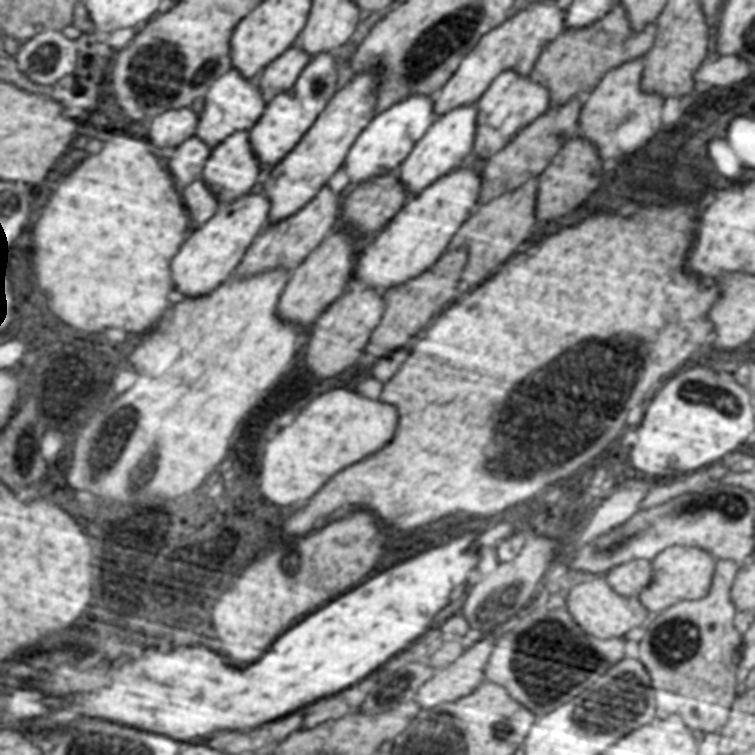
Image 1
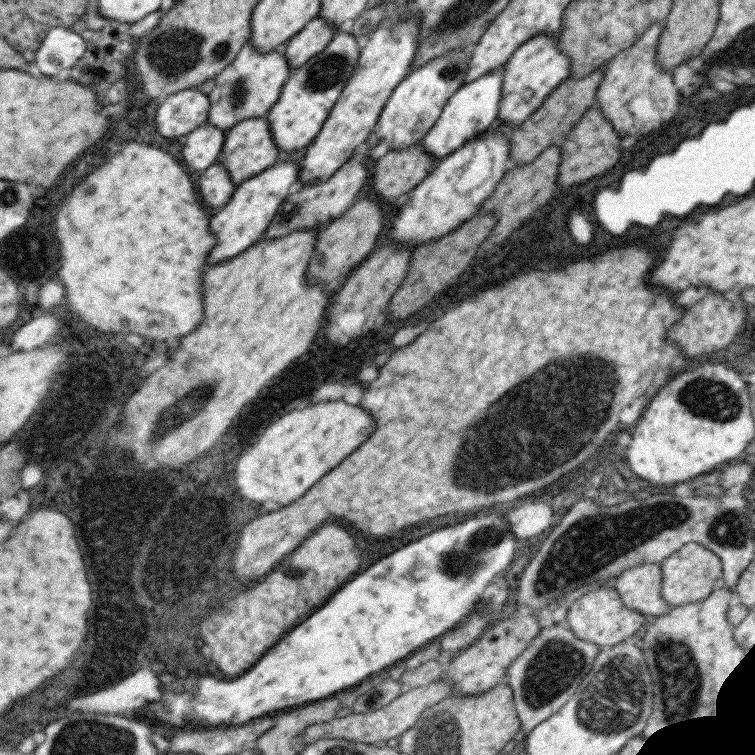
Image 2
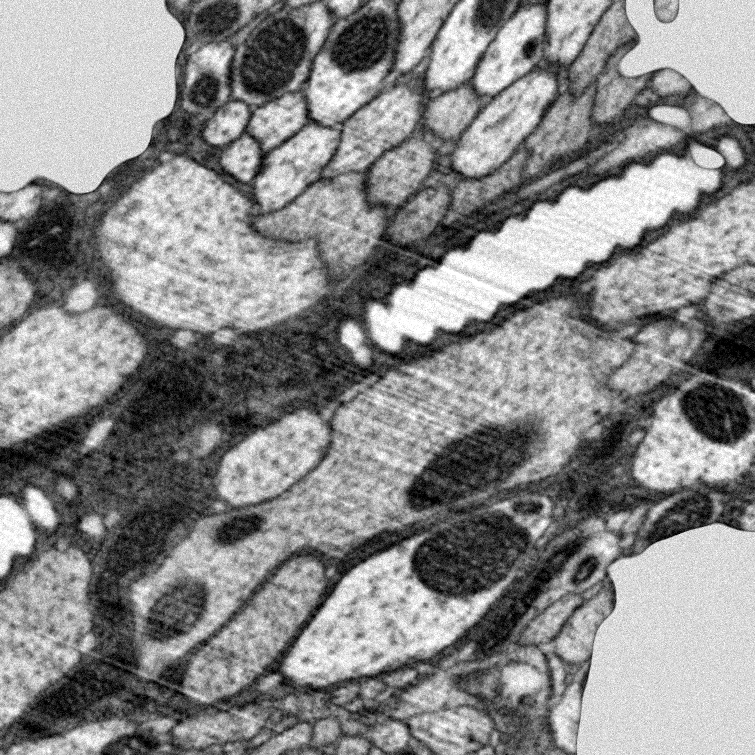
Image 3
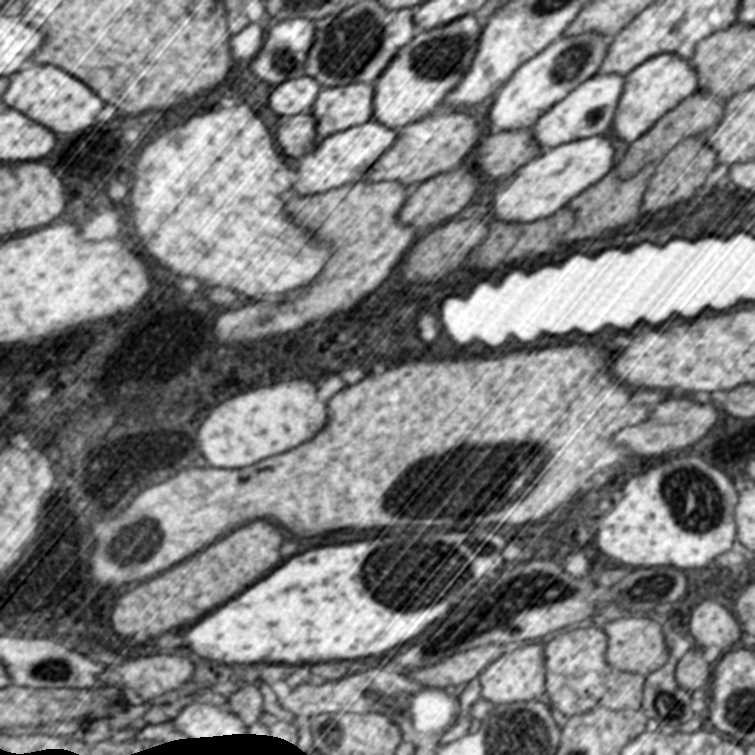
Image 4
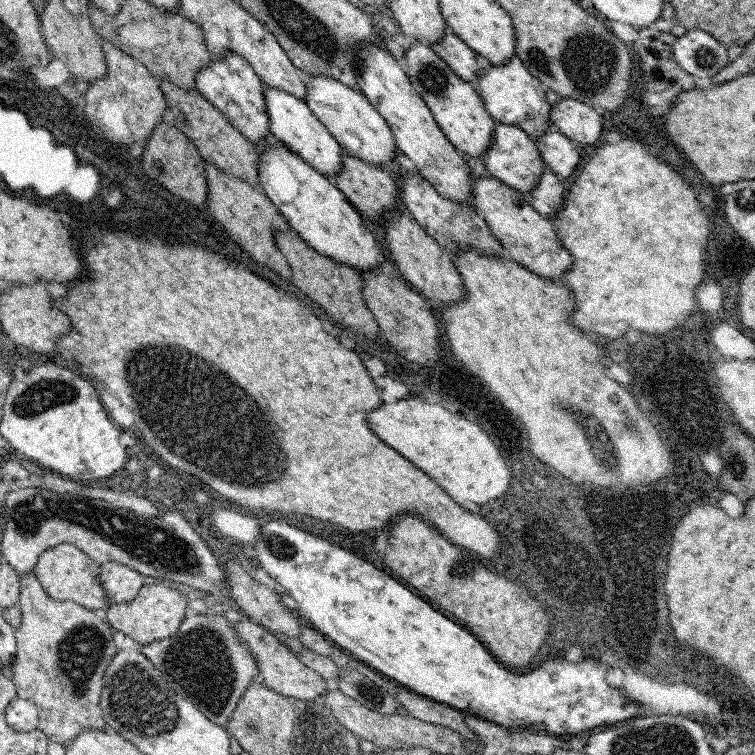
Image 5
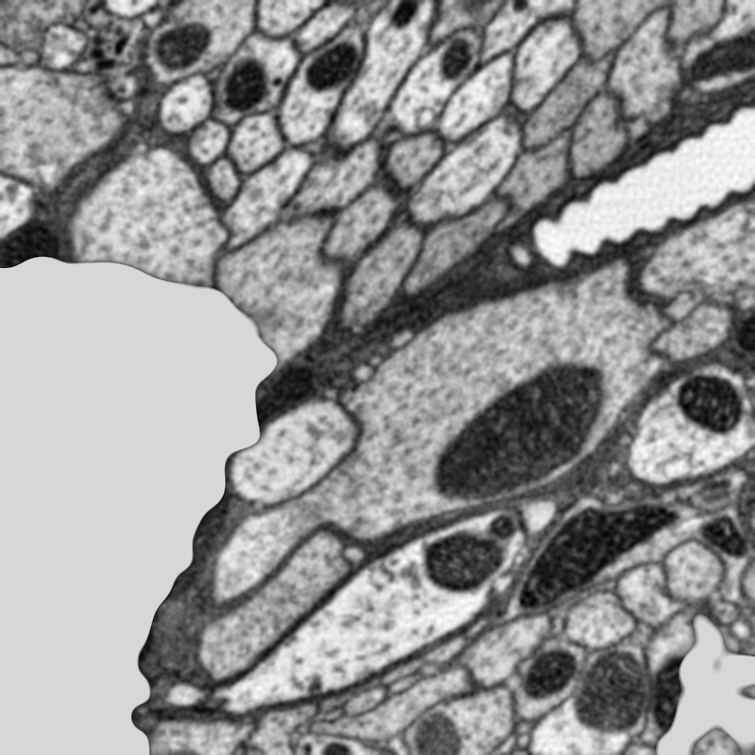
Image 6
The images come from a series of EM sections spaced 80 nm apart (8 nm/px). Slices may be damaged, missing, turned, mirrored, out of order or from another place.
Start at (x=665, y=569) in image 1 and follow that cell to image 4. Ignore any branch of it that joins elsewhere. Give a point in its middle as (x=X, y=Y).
(x=637, y=646)

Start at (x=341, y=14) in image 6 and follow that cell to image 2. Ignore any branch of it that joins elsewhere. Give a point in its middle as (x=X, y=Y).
(x=316, y=34)

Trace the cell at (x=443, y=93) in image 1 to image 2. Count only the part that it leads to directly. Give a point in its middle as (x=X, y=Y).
(x=538, y=12)

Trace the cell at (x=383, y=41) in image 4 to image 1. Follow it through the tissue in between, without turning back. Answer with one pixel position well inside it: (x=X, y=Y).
(x=233, y=104)

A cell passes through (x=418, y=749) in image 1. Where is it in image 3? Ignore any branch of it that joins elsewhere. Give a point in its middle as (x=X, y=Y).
(x=455, y=733)

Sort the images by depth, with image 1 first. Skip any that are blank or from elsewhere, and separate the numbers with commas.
1, 5, 2, 6, 4, 3

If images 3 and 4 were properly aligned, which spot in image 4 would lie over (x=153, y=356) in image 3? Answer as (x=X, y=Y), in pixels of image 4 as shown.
(x=167, y=296)

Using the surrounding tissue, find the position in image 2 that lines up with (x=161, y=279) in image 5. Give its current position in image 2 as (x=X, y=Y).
(x=593, y=279)

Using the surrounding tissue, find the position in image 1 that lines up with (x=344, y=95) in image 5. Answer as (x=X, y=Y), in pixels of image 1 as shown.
(x=410, y=95)

